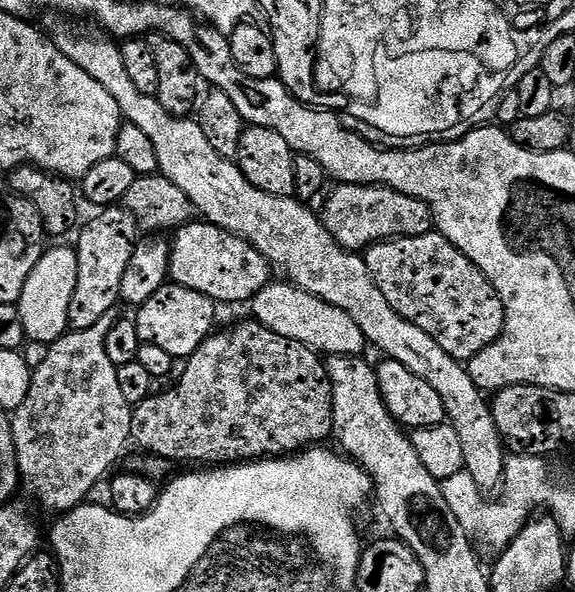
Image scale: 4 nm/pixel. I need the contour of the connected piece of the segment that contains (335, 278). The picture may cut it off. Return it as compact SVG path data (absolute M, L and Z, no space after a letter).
M54 19L48 28L48 36L54 45L76 67L88 71L120 107L125 120L136 123L144 135L148 135L152 147L156 147L158 172L163 177L172 179L188 199L192 199L195 210L212 225L219 225L237 237L243 237L265 261L269 261L275 270L278 269L289 284L299 285L304 291L348 311L360 327L371 346L382 352L389 360L404 363L412 375L420 375L424 383L430 384L435 391L440 391L444 399L446 419L460 435L460 447L464 450L464 472L472 475L483 493L494 495L501 490L506 476L506 458L508 450L502 444L502 436L492 419L490 401L483 390L472 383L469 368L463 362L452 359L428 331L420 331L416 323L408 323L384 299L384 291L376 287L372 275L366 266L365 256L344 248L336 243L328 227L322 222L317 212L310 210L307 202L297 197L268 195L260 187L252 187L248 179L239 171L237 164L229 157L221 157L208 143L204 131L200 131L197 120L190 117L173 117L164 107L160 107L157 97L143 95L132 84L128 71L124 68L124 55L119 42L106 34L103 29L86 23L83 29L77 29L70 19Z

